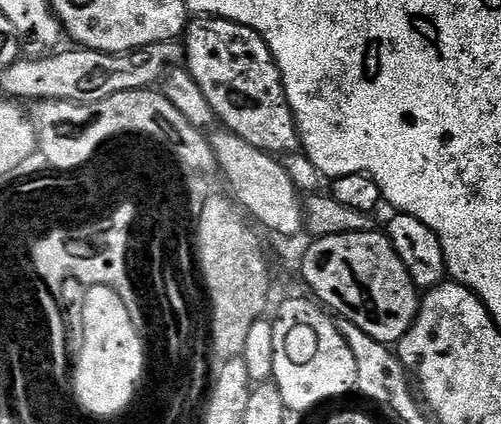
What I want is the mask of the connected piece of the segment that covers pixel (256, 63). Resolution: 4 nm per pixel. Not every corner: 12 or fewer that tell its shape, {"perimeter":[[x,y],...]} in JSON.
{"perimeter":[[195,17],[184,66],[217,121],[299,149],[280,68],[255,30]]}

